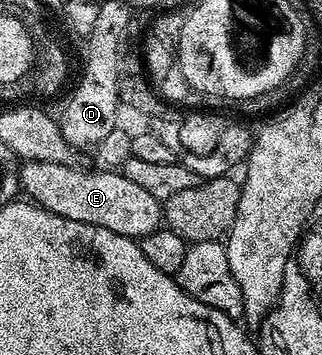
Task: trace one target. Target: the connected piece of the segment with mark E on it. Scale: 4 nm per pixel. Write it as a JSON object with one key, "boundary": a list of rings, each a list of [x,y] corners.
{"boundary":[[[25,161],[20,168],[20,189],[31,201],[44,210],[54,212],[58,216],[66,216],[66,220],[78,220],[82,224],[94,224],[98,228],[106,228],[110,232],[118,232],[127,238],[142,239],[150,232],[161,229],[161,199],[150,196],[146,188],[134,184],[134,180],[126,180],[122,172],[112,168],[98,170],[79,170],[68,162],[29,162]]]}

